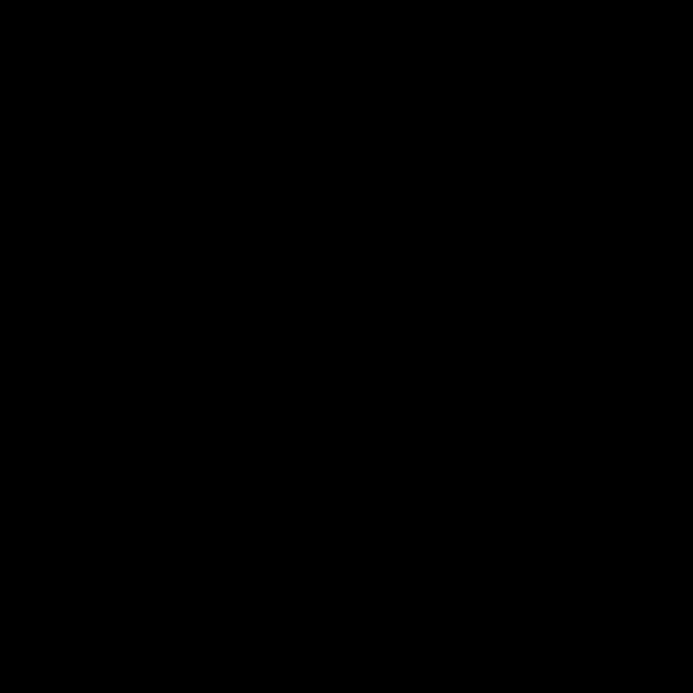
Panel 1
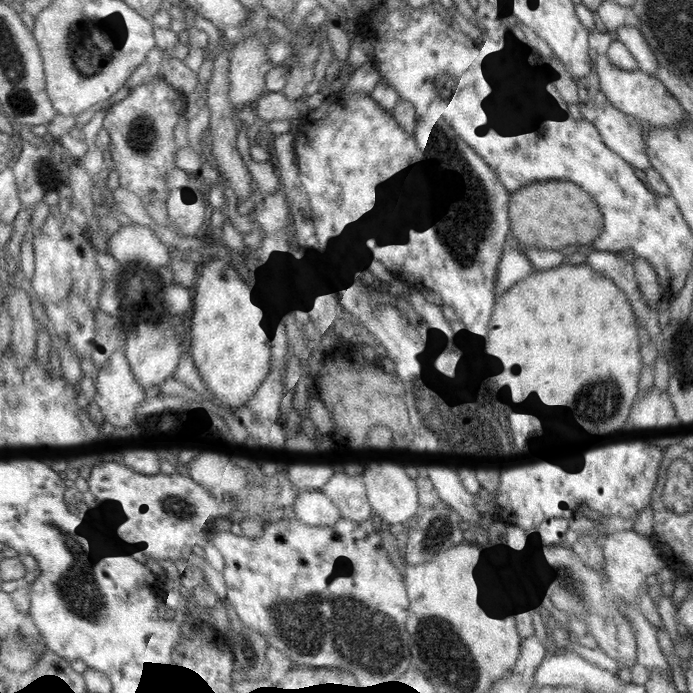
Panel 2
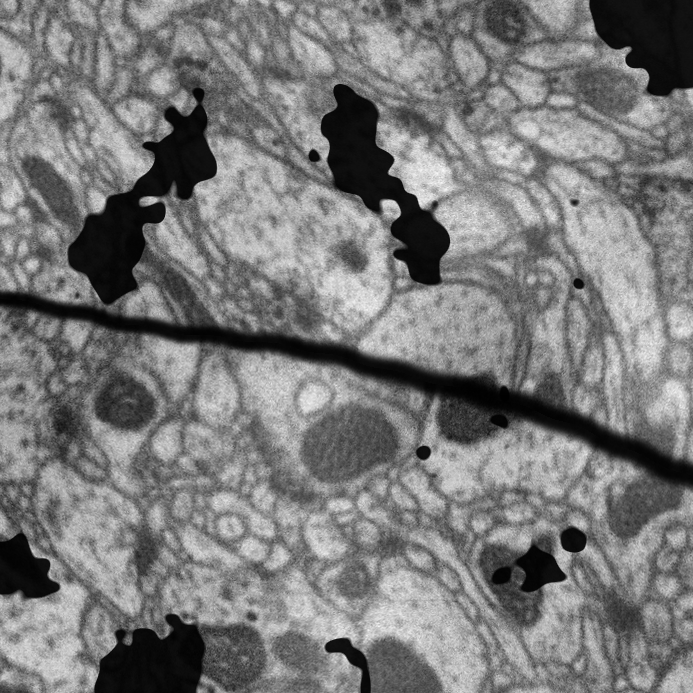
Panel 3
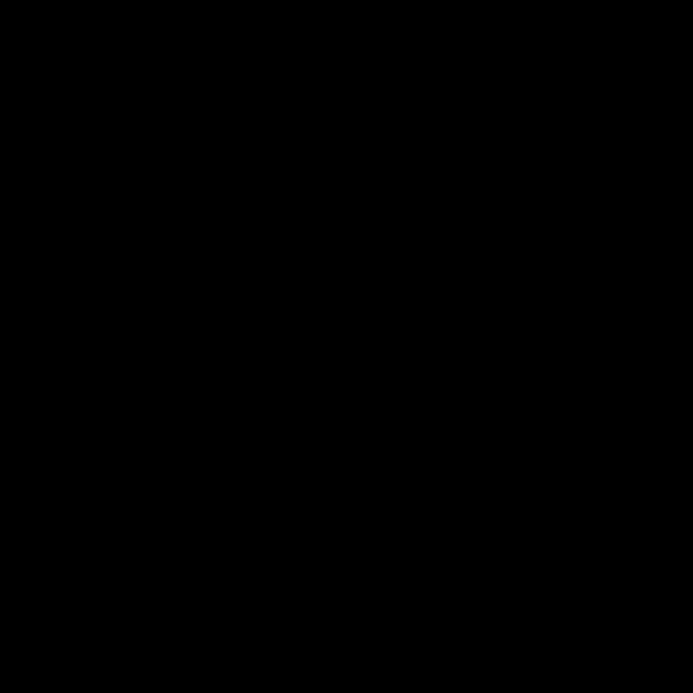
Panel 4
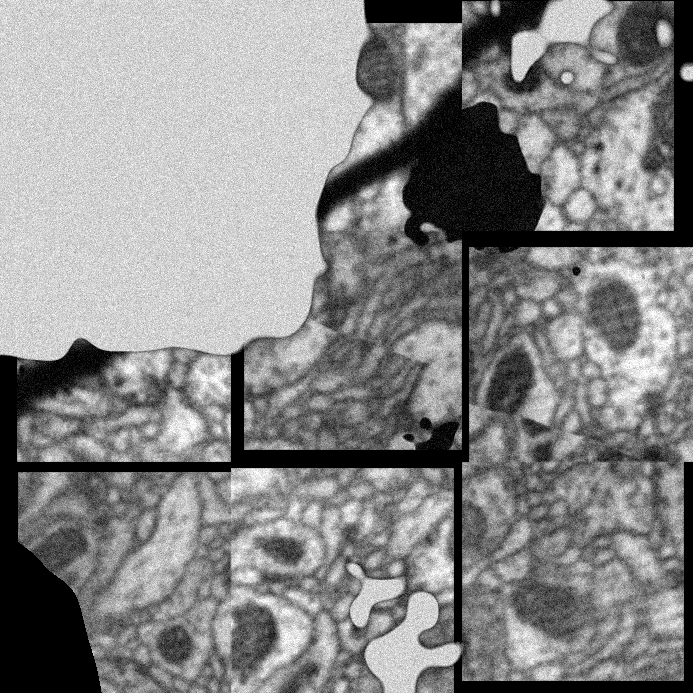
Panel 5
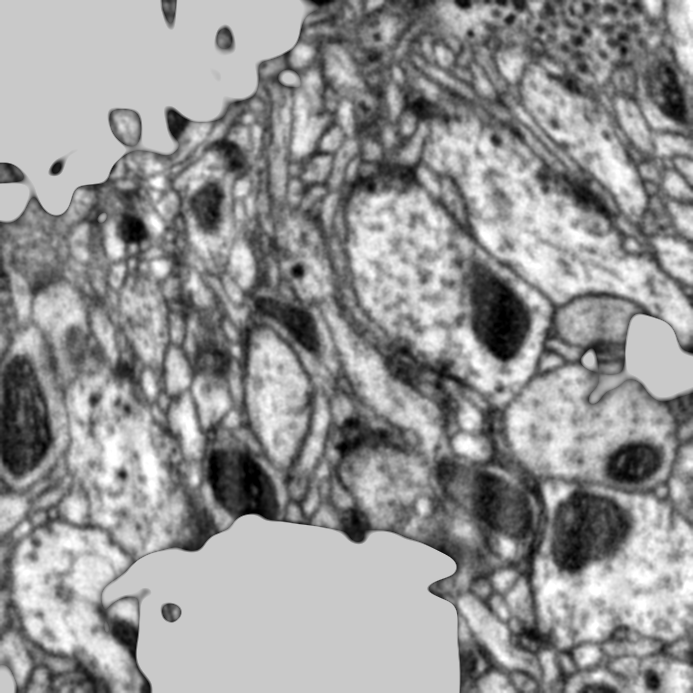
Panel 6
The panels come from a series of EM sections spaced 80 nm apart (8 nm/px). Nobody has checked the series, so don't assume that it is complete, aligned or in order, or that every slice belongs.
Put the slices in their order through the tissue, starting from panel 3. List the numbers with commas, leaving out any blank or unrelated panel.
3, 6, 2, 5

